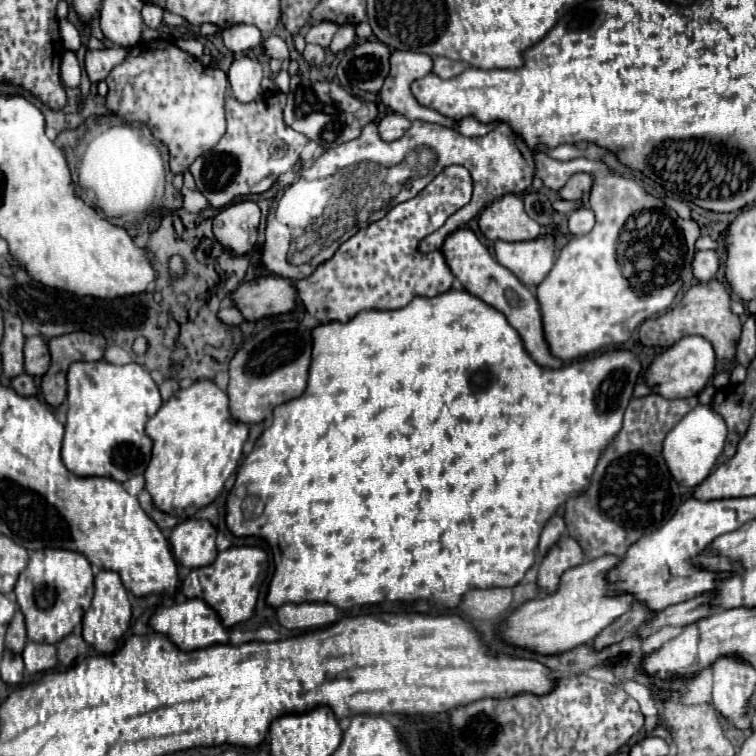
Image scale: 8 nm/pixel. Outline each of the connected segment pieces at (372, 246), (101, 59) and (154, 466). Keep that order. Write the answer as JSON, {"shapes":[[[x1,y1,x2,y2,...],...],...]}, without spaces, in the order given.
{"shapes":[[[448,166,444,168,422,192,418,192,412,200,402,202,394,206,382,220,372,222,368,228,356,232,350,240,346,240,334,254,332,260,324,262,312,276,296,282,298,294,306,310,318,320,318,322,330,322,340,320,348,322,352,316,356,316,362,310,396,310,404,308,414,296,438,296,452,288,452,272,442,256,442,252,430,252,420,254,418,242,432,234,436,228,440,228,450,214,460,210,464,204,468,204,468,198,472,196,472,178,468,176,468,170,464,166]],[[110,48,110,50,88,50,86,54,86,72,92,82,106,80,114,66,118,66,126,58,124,48]],[[200,380,186,390,178,390,172,400,162,404,146,422,146,434,154,442,152,458,144,470,146,490,158,510,184,520,214,502,222,492,226,478,242,458,248,426,230,420,226,392,210,380]]]}

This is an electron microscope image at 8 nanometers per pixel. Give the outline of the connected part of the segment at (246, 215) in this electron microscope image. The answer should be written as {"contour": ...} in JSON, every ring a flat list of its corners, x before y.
{"contour":[[244,200,220,210,214,218,214,234,218,242,234,254,248,252,248,242,258,242,260,208,252,200]]}

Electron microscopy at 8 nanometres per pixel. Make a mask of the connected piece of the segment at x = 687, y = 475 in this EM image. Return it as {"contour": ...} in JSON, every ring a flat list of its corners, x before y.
{"contour":[[698,404,668,432,668,436,664,440,664,452,662,454,664,454,664,460,666,460,668,470,674,476,674,480,682,486,694,488,702,480,708,478,710,470,714,468,714,462,718,460,718,456,724,450,724,442,726,442,724,418,718,412,714,412,710,406]]}

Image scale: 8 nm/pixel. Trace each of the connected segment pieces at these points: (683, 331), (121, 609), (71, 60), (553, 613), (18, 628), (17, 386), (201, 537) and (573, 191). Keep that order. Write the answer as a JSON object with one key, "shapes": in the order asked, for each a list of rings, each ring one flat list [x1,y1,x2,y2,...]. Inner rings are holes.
{"shapes":[[[716,278,710,282,698,282,698,284,690,286,690,290,684,294,682,302,676,308,668,310,662,316,648,318,640,326,640,342,644,346,652,346,652,348,674,346,680,338,690,336,690,334,698,334,698,336,704,336,706,340,710,340,712,346,716,348,716,356,720,362,734,358,740,334,742,334,742,322,730,310,730,294,726,292,724,284,718,282]],[[102,570,96,576,96,592,92,598,92,608,88,608,88,612,84,614,84,622,82,622,82,636,84,640,100,654,112,654,120,642,120,638,124,636,124,632,130,626,130,600,128,600,128,592,122,586,122,580,116,572,108,572]],[[74,50,64,52,62,64,60,64,60,78,62,78,62,84,70,88,76,88,80,84,80,66]],[[608,554,596,560,582,562,580,566,564,572,556,594,534,598,510,614,506,622,508,628,502,632,504,640,540,654,558,654,572,650,578,644,592,642,606,626,626,614,636,600,630,592,610,594,608,574,618,566,618,562,620,556]],[[18,610,12,624,8,626,8,634,6,634,6,648,20,654,24,650,24,644,28,642,26,638,26,628,24,628,24,616]],[[20,374,20,376,16,376,10,386,12,386,20,396,36,396,36,392,38,392,36,382,34,382,34,378,32,378,30,374]],[[184,520,170,536,176,560,186,568,212,564,216,558,216,528,208,520]],[[578,172,558,190,558,194,562,200,580,200,582,196,586,196,590,192,590,186,592,186,590,174]]]}

